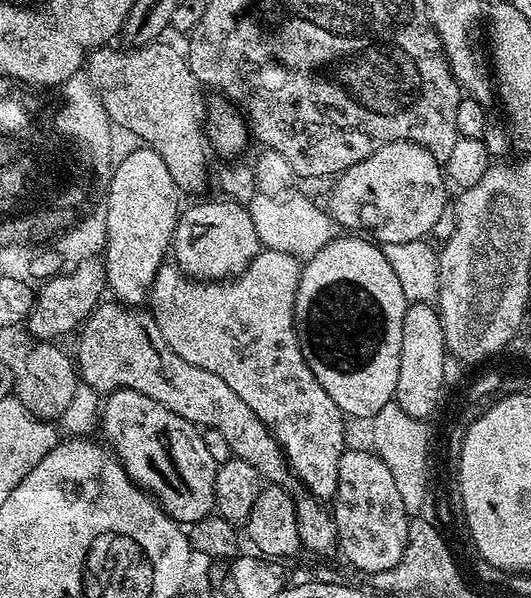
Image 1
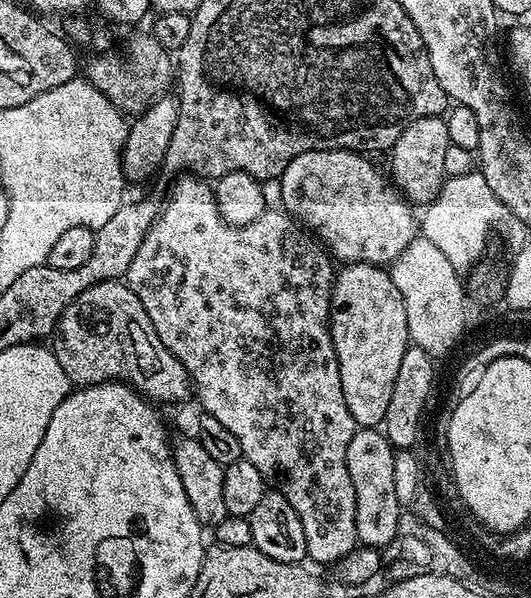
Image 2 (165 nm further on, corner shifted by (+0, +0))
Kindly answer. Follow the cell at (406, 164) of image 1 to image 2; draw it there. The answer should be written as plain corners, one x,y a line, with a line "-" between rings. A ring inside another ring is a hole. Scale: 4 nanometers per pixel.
444,116
418,118
402,130
396,140
392,156
391,179
405,200
416,206
427,206
439,195
446,179
446,150
450,144
450,134
446,134

